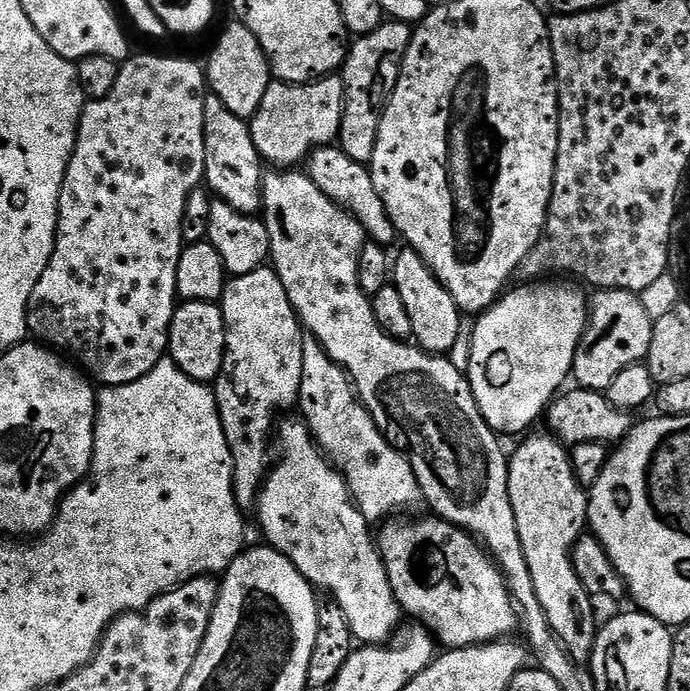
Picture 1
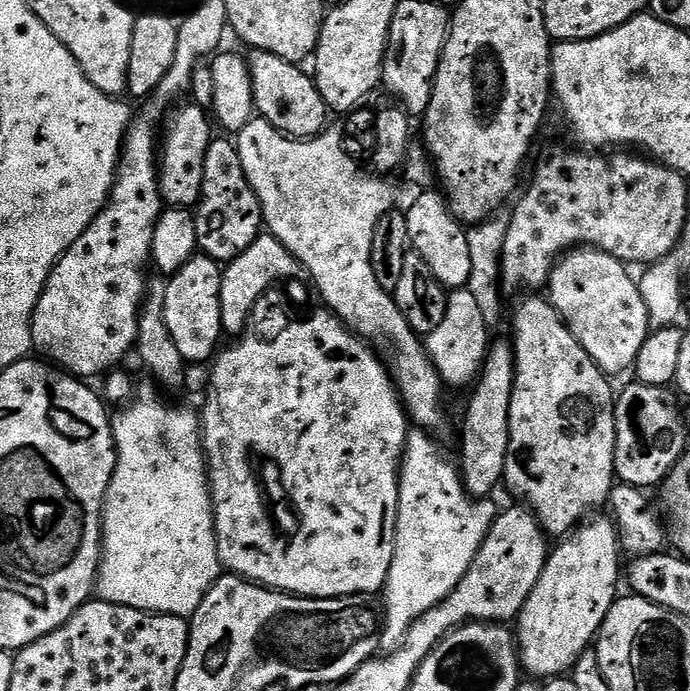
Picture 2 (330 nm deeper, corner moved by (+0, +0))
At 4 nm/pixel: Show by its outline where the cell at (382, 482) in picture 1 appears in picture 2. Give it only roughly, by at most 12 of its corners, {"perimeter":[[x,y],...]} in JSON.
{"perimeter":[[424,430],[400,459],[378,644],[470,570],[498,515]]}

